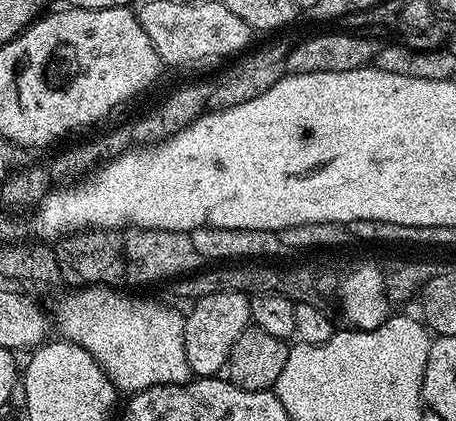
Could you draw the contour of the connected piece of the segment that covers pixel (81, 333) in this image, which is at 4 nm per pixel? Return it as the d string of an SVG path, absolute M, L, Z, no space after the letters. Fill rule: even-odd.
M90 285L87 287L77 288L75 291L68 291L68 294L61 299L56 305L56 317L54 313L54 325L60 328L59 336L66 341L72 341L76 345L82 346L86 351L90 351L90 355L94 355L94 359L106 371L106 375L112 384L116 386L121 394L131 395L141 393L143 389L149 389L155 385L182 385L185 381L193 376L190 367L186 363L186 351L184 350L184 319L185 314L179 313L176 309L171 309L168 305L159 305L156 301L143 301L140 297L131 297L128 293L116 293L115 288L107 285Z

